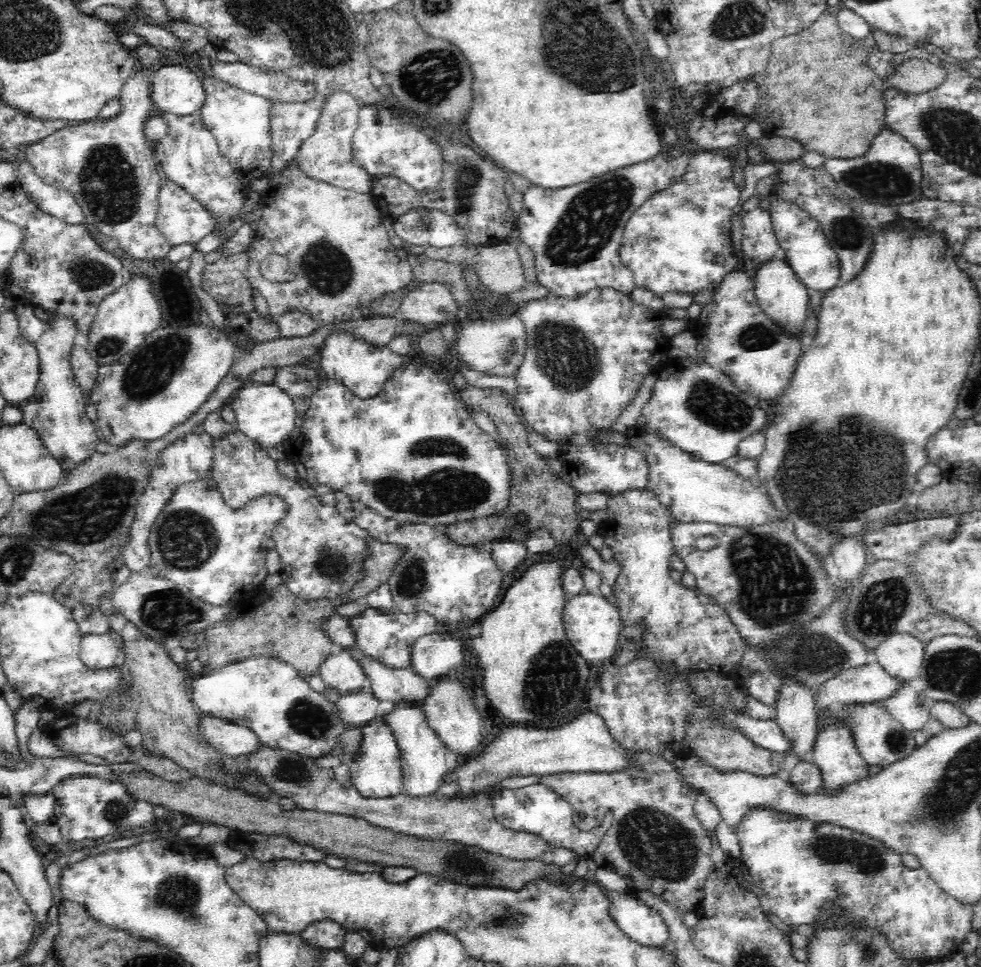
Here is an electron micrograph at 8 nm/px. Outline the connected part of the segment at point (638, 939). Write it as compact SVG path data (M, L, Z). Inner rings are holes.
M607 890L607 896L612 900L610 916L616 919L625 936L642 946L665 948L670 941L670 930L658 911L626 893Z

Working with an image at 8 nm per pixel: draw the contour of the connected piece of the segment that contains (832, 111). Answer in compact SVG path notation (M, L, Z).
M827 5L808 28L799 34L777 39L772 44L767 67L759 77L753 78L759 97L750 120L762 125L765 136L791 138L802 143L807 151L816 151L829 160L852 160L866 154L872 148L874 138L887 126L886 90L897 88L908 94L926 94L944 82L947 72L937 62L914 58L903 62L892 78L882 80L868 65L868 50L864 41L846 34L837 23L839 7Z

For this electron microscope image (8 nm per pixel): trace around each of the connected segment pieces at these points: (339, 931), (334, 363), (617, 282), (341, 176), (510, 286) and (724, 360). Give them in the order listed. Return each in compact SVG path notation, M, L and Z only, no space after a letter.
M322 919L308 924L301 934L305 942L320 945L320 947L336 947L338 949L344 946L344 938L349 931L344 924L332 919Z
M334 329L323 340L321 346L321 367L326 378L338 379L359 398L375 398L382 392L382 387L392 371L404 364L407 357L393 352L388 345L376 345L346 329Z
M666 147L658 158L646 164L628 166L622 170L610 170L598 178L590 178L588 182L546 190L542 186L531 185L523 193L523 207L518 218L519 240L528 245L534 254L534 266L537 282L550 287L550 295L560 297L575 297L582 295L594 287L613 288L622 293L629 293L635 286L631 270L622 263L620 248L621 234L630 214L634 212L654 191L662 190L670 184L678 183L685 174L689 152Z
M332 83L330 92L323 98L321 113L319 114L314 134L311 134L300 146L295 155L300 159L300 166L306 175L315 180L325 180L338 188L354 191L371 191L373 178L366 167L358 165L354 159L352 136L358 128L358 110L363 107L360 99L354 98L350 91L342 87L342 83Z
M508 242L482 246L478 250L467 248L467 246L462 244L441 247L426 245L423 254L428 258L446 259L446 261L458 263L460 266L466 264L474 265L474 269L480 273L482 283L486 283L486 287L490 287L490 291L494 291L499 295L508 295L509 293L522 290L522 288L526 288L530 284L528 278L526 278L524 264L522 264L522 260L520 260L520 256L516 252L516 246L508 244Z
M739 268L730 271L714 289L712 301L703 305L700 315L690 320L690 330L703 344L703 357L712 367L730 375L732 383L745 394L762 400L777 399L793 376L796 360L804 350L804 332L788 333L780 323L770 319L758 304L755 283Z

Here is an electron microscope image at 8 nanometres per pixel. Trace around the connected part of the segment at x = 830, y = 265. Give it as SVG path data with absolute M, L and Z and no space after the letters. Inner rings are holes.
M771 194L765 204L770 211L776 238L779 245L784 249L784 257L788 259L790 267L796 271L800 282L812 290L823 291L824 293L838 286L841 280L840 259L827 241L818 222L812 220L806 211L776 194Z

